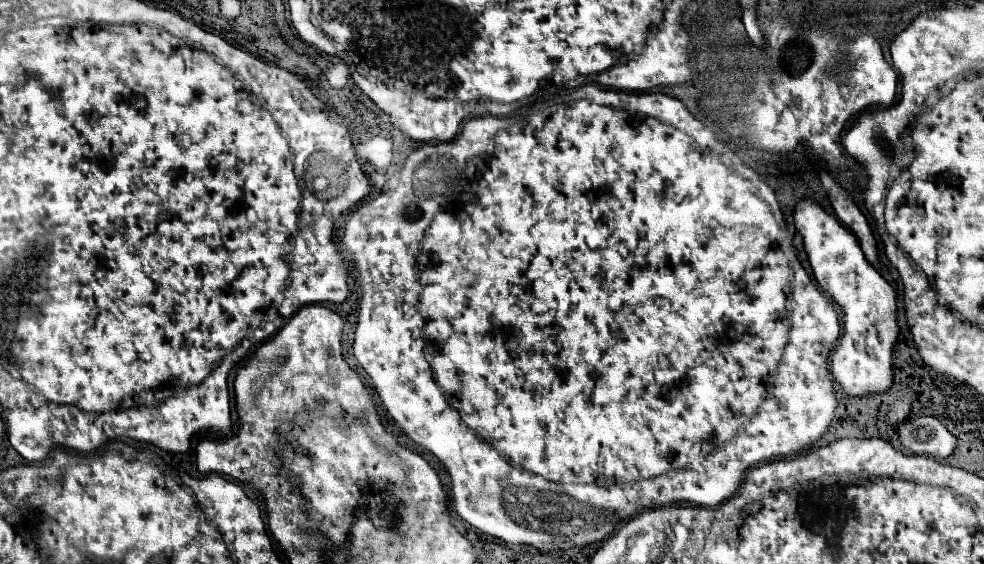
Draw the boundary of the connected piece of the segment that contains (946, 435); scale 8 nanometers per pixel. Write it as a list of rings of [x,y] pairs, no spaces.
[[[933,416],[905,420],[897,426],[897,434],[913,454],[949,458],[957,450],[957,438]]]

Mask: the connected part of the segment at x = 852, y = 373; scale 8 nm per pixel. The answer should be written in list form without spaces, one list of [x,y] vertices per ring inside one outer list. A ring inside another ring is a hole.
[[[805,198],[795,206],[795,226],[803,236],[815,280],[843,310],[843,336],[831,352],[833,378],[851,398],[887,392],[893,386],[893,354],[899,338],[897,296],[893,288],[867,262],[857,238],[817,202]]]

